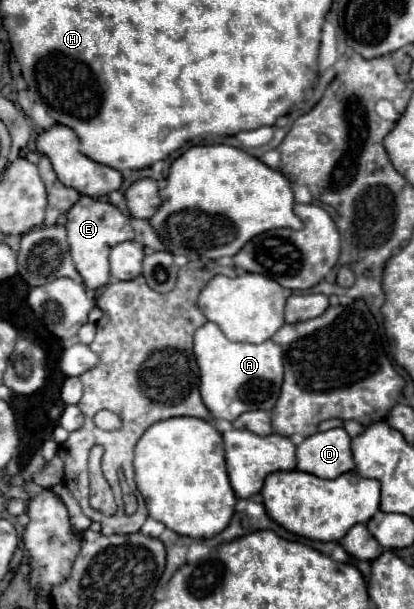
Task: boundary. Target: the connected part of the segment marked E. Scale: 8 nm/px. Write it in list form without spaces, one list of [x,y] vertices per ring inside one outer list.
[[[82,196],[68,210],[66,230],[68,230],[70,254],[72,254],[72,260],[76,264],[76,270],[80,272],[80,276],[84,280],[84,286],[90,288],[90,290],[98,290],[98,288],[106,286],[108,280],[110,280],[110,270],[108,270],[108,254],[110,254],[110,248],[116,246],[116,244],[120,244],[120,242],[134,240],[134,230],[130,226],[130,218],[124,216],[110,202]]]

